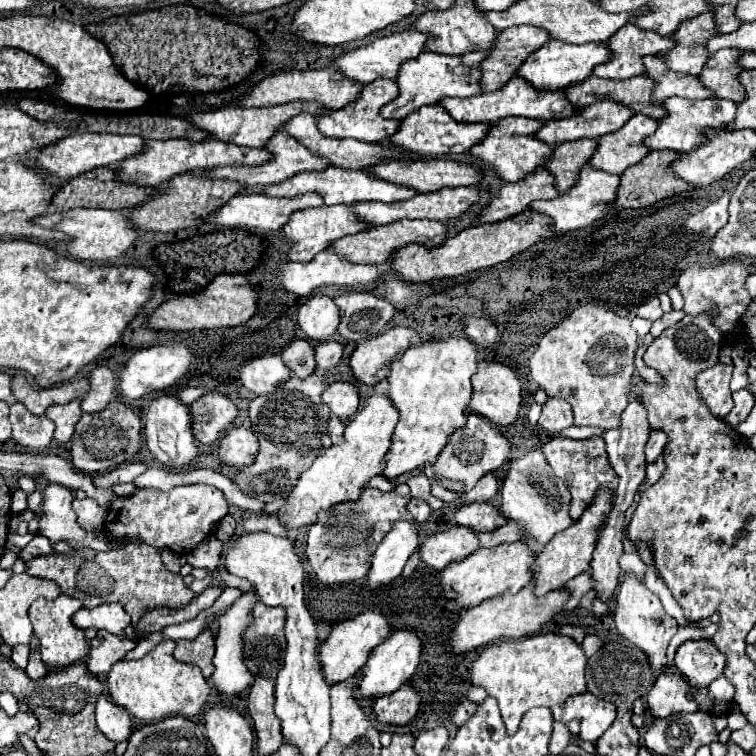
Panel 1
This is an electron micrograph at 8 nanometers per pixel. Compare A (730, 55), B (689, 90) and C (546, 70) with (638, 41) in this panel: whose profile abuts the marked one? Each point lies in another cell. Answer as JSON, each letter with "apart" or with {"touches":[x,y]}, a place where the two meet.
{"A":"apart","B":{"touches":[649,55]},"C":{"touches":[605,62]}}

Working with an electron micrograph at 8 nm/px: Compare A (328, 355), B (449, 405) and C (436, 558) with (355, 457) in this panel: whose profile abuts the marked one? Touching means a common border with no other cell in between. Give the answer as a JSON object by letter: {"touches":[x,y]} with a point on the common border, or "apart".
{"A":"apart","B":{"touches":[393,430]},"C":"apart"}

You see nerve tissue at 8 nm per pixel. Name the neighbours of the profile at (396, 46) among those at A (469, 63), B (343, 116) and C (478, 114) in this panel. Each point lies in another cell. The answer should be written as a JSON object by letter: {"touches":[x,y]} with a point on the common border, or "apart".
{"A":{"touches":[406,61]},"B":{"touches":[380,78]},"C":"apart"}

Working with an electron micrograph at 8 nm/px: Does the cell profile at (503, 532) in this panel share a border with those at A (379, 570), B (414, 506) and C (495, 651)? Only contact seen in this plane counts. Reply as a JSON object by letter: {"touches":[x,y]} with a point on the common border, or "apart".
{"A":"apart","B":"apart","C":"apart"}

